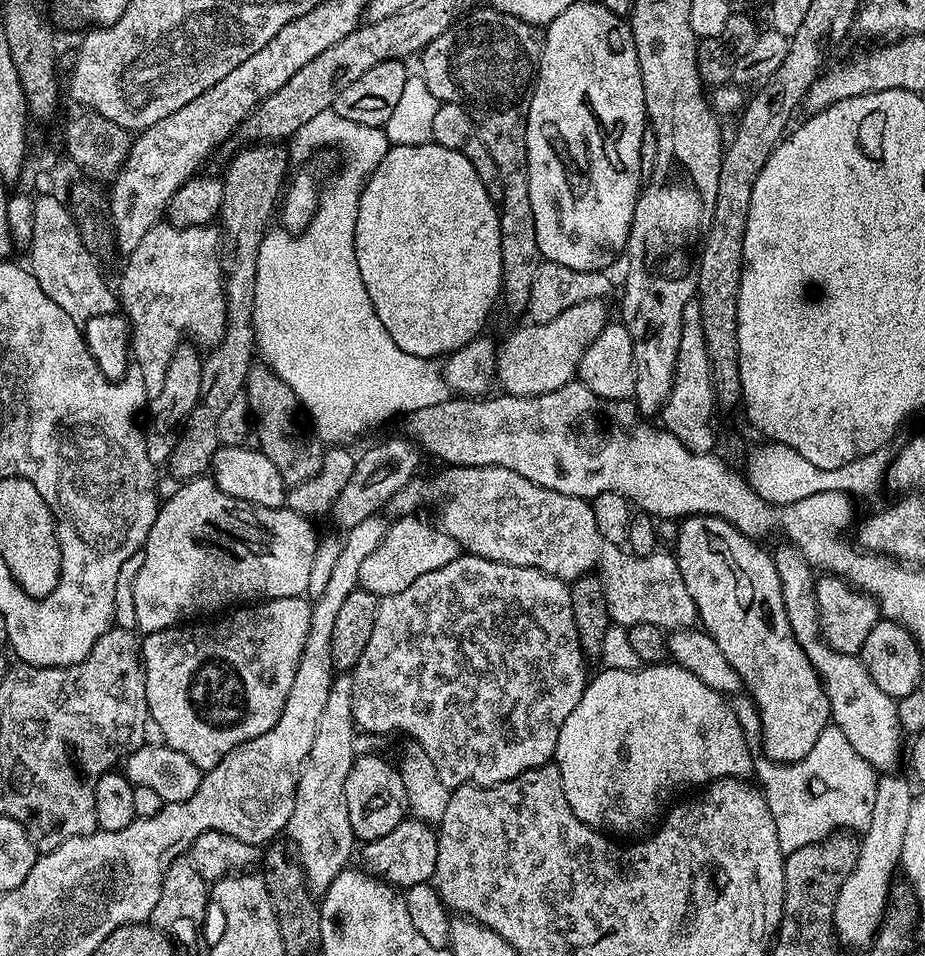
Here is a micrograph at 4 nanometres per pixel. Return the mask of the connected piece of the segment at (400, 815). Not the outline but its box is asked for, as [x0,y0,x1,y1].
[346,756,409,841]

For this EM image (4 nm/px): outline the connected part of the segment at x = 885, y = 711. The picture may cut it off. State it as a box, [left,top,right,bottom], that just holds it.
[771,542,902,773]

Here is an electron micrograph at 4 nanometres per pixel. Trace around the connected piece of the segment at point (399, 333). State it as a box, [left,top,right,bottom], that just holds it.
[354,142,504,360]

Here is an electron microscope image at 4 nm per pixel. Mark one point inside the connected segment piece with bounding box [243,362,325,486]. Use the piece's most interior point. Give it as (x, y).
(275, 409)

